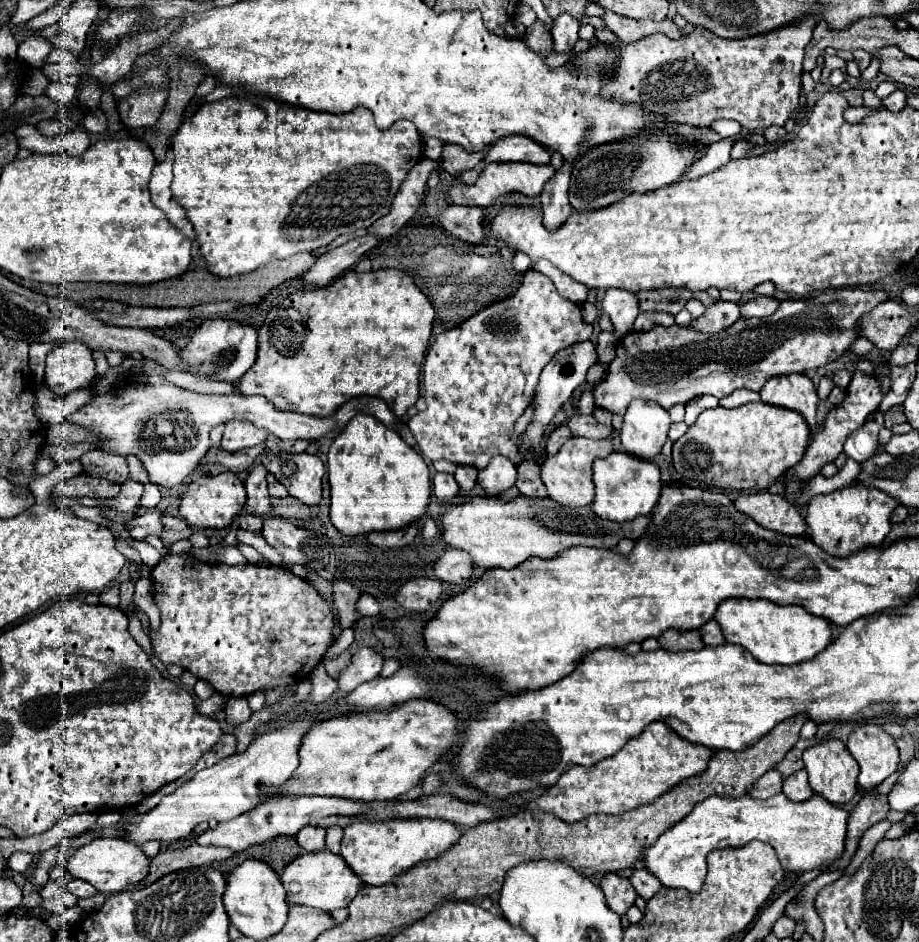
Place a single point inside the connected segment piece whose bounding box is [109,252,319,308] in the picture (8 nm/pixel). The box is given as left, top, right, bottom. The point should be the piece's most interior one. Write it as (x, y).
(196, 286)

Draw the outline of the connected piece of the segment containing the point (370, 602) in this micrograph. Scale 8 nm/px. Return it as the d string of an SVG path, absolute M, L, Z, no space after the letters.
M365 594L365 596L359 598L357 608L359 608L359 612L361 612L363 616L377 616L377 614L381 612L379 602L377 602L373 596L369 596L369 594Z

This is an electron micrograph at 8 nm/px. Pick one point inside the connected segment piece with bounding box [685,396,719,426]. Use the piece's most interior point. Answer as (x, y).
(692, 409)

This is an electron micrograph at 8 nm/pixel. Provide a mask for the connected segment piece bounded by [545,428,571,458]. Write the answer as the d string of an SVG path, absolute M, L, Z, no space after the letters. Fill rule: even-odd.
M557 428L557 430L553 430L553 432L549 434L549 438L547 438L547 446L545 446L545 450L547 450L547 458L555 456L555 454L559 452L559 448L567 442L569 436L571 436L571 432L569 432L567 428Z

